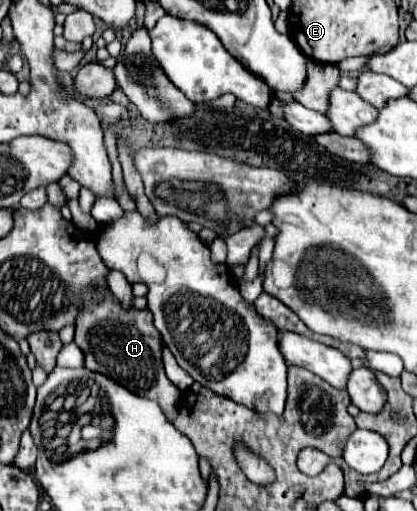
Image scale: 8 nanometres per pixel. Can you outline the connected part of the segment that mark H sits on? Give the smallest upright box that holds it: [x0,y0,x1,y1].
[75,291,181,423]

